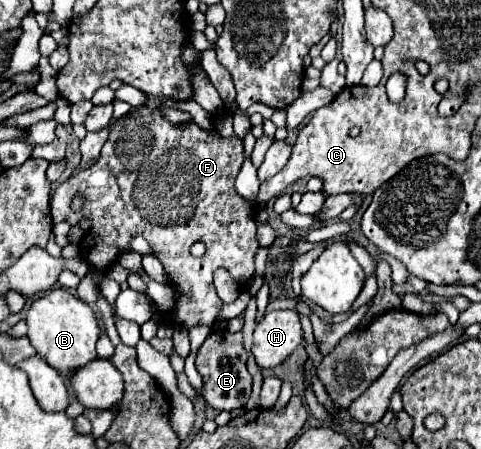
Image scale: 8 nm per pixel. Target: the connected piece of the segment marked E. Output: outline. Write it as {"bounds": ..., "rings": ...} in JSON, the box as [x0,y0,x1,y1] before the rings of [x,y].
{"bounds":[195,329,251,411],"rings":[[[215,329],[207,341],[199,347],[195,367],[203,379],[203,399],[217,411],[233,411],[245,407],[251,395],[251,375],[247,371],[247,351],[243,347],[241,333],[229,333],[227,329]]]}

